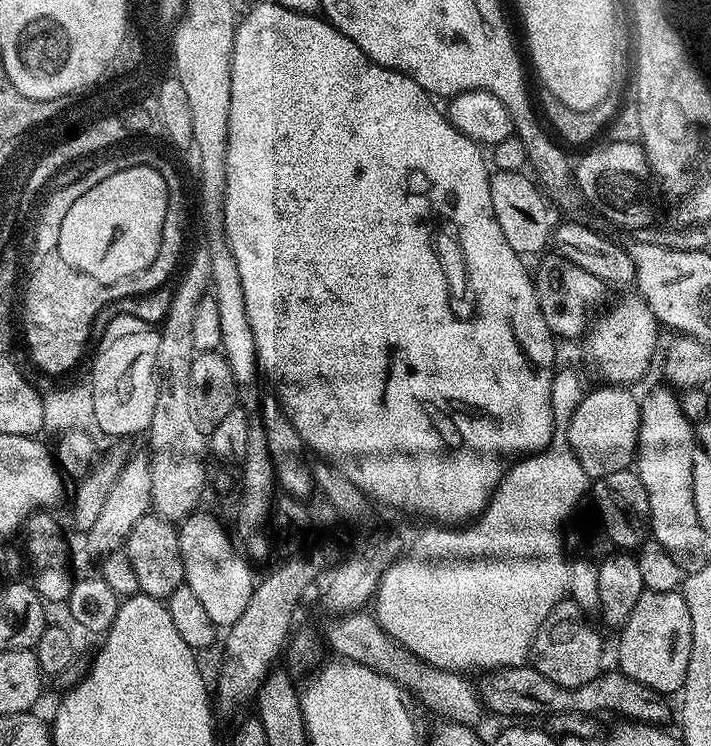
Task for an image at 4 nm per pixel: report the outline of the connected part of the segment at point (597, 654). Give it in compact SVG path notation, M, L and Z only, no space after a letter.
M570 598L559 600L532 639L531 663L550 682L573 688L599 676L604 664L604 640L586 621L586 613Z

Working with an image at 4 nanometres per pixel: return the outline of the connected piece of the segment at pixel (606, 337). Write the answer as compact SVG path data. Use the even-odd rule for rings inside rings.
M639 295L624 296L605 316L597 315L586 333L588 360L605 385L632 386L648 372L656 352L658 321Z

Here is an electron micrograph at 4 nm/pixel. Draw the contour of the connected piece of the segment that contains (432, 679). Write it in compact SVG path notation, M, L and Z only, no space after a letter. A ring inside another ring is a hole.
M360 610L333 619L335 621L326 630L326 638L336 652L334 654L341 659L386 673L401 687L410 692L412 690L432 713L442 716L441 719L468 727L477 725L477 721L484 715L484 707L475 687L471 687L461 673L431 667L422 660L406 655L404 649L382 631L375 615L366 613Z

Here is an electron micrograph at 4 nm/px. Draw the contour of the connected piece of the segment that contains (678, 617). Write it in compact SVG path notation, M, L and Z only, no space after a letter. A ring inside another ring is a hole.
M644 591L638 598L638 606L634 606L634 614L630 614L624 627L619 629L618 636L620 636L619 671L627 674L634 682L640 682L642 686L648 686L650 690L661 694L679 693L683 689L692 653L692 623L690 622L690 606L686 606L683 595L679 591Z

